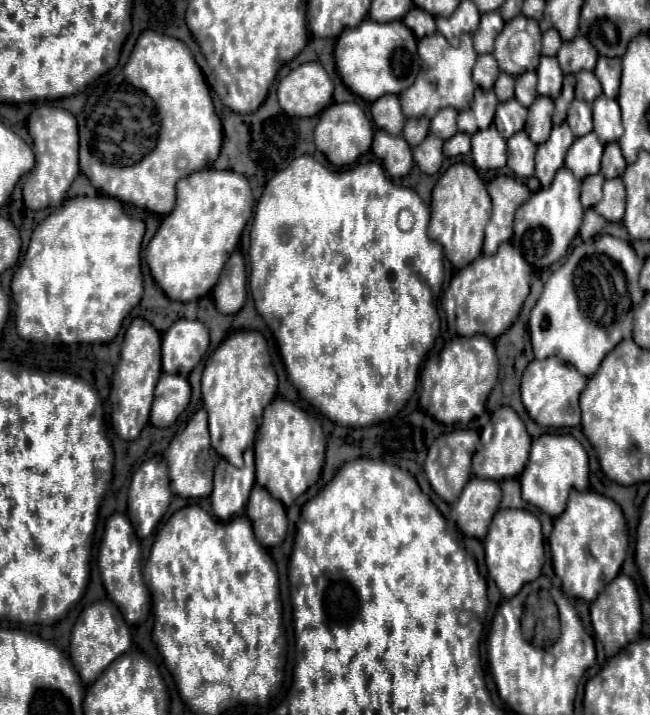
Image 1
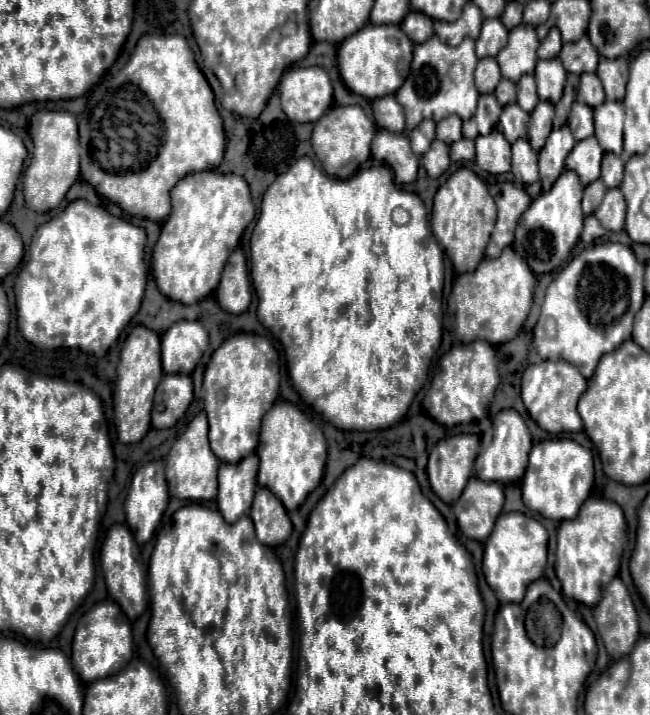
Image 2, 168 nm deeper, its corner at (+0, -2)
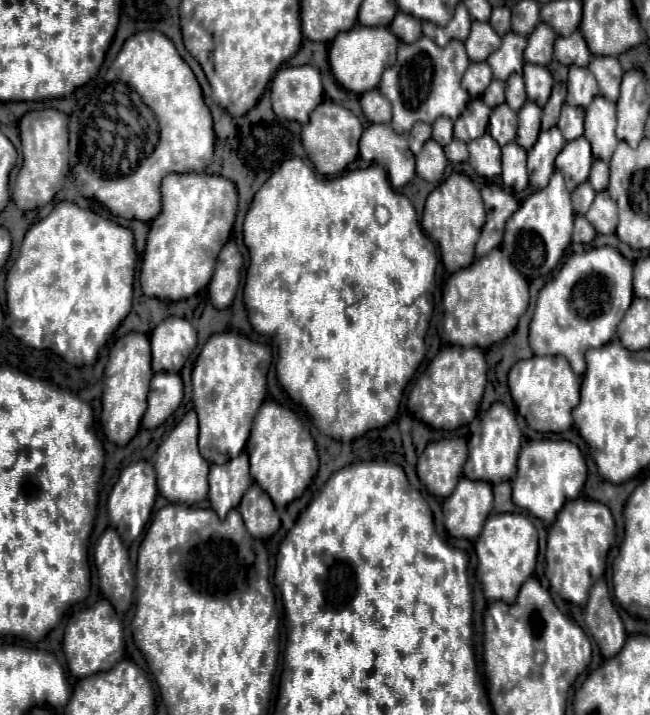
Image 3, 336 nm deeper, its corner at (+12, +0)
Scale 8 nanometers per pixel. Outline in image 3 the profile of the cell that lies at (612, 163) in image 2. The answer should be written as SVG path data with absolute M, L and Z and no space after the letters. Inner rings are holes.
M594 160L592 172L590 172L590 184L596 192L602 192L608 188L608 164L602 160Z

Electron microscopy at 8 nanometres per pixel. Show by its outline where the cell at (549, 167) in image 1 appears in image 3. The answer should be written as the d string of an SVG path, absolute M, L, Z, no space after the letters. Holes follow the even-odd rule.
M550 128L540 132L536 144L528 150L528 174L530 174L530 188L540 190L548 184L554 172L554 160L564 148L564 138L558 128Z

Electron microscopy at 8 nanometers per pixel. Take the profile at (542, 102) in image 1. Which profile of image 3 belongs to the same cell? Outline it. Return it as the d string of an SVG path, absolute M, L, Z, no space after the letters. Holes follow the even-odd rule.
M526 102L524 108L520 108L520 112L518 112L516 142L526 150L532 148L532 144L536 142L536 136L540 134L540 116L542 116L540 106L532 104L532 102Z

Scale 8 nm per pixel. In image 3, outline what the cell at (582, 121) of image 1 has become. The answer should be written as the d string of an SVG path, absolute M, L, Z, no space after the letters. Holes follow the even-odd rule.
M564 104L558 128L566 140L580 138L584 134L584 110Z

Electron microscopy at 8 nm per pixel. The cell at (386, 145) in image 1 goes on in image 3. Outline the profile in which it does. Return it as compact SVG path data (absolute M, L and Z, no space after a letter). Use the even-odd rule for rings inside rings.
M370 124L360 138L360 158L386 168L394 188L406 186L416 176L414 154L408 148L408 134L398 134L390 124Z

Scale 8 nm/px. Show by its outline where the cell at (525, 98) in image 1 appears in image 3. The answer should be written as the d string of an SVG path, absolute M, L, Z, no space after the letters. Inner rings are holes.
M522 74L510 76L508 82L506 82L506 104L508 104L512 110L520 110L524 102L526 102L526 92L524 92Z

